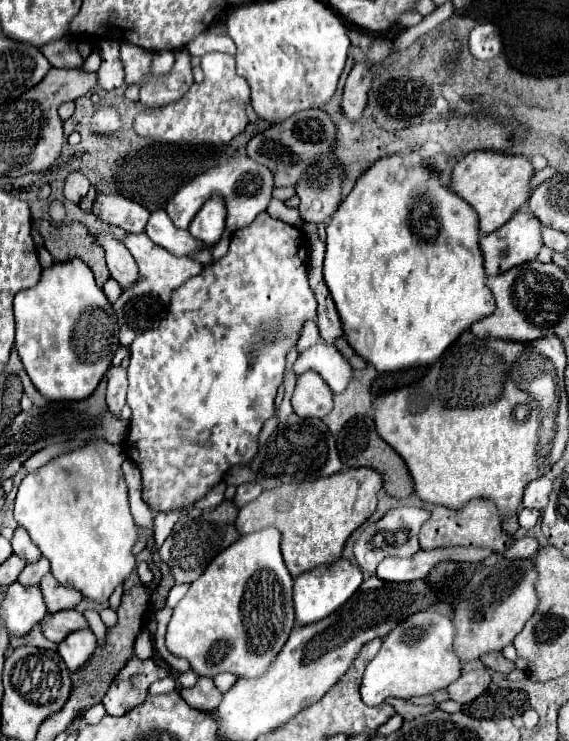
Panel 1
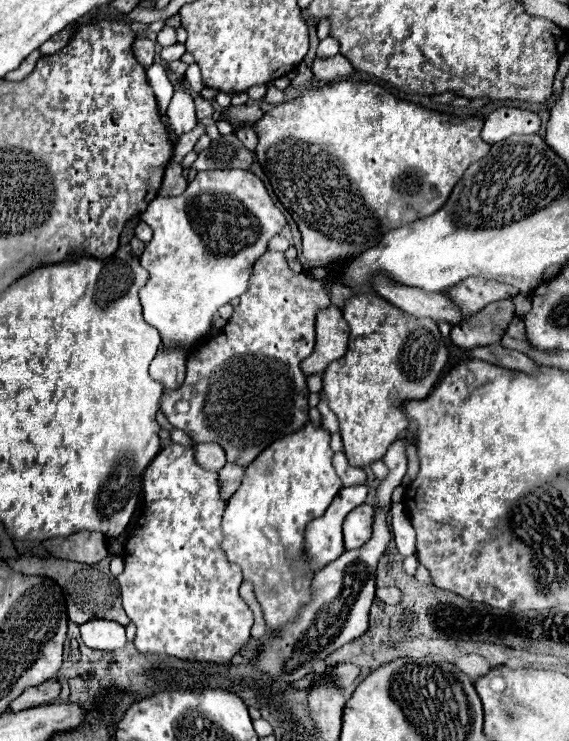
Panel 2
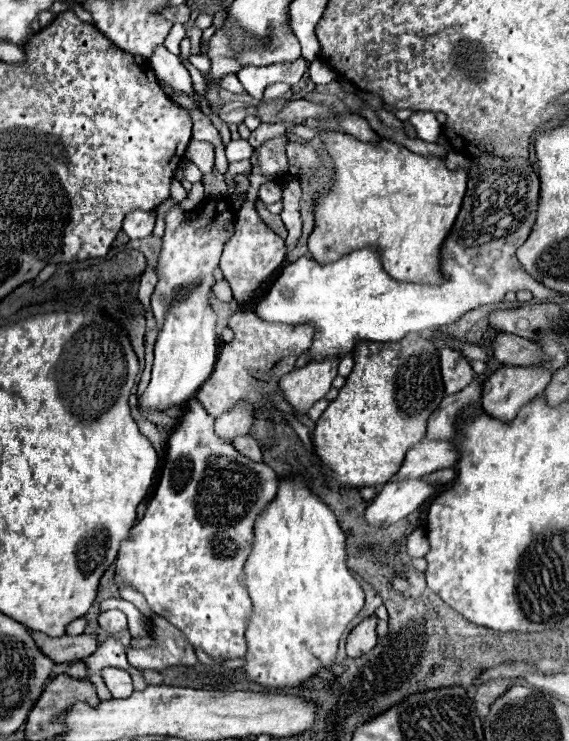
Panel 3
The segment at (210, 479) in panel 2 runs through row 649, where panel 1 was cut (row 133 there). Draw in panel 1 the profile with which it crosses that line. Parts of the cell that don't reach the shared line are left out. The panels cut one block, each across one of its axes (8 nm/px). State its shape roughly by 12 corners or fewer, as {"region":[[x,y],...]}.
{"region":[[202,56],[204,80],[134,118],[154,142],[220,146],[248,126],[236,58]]}

